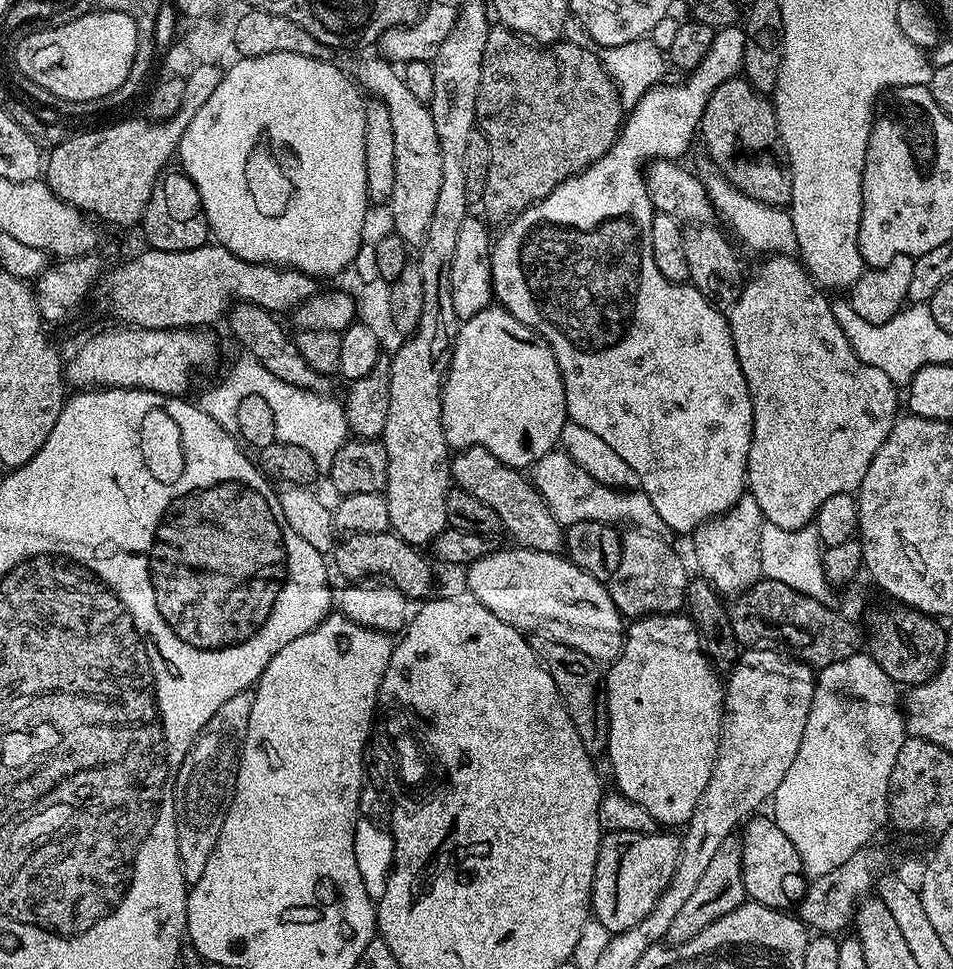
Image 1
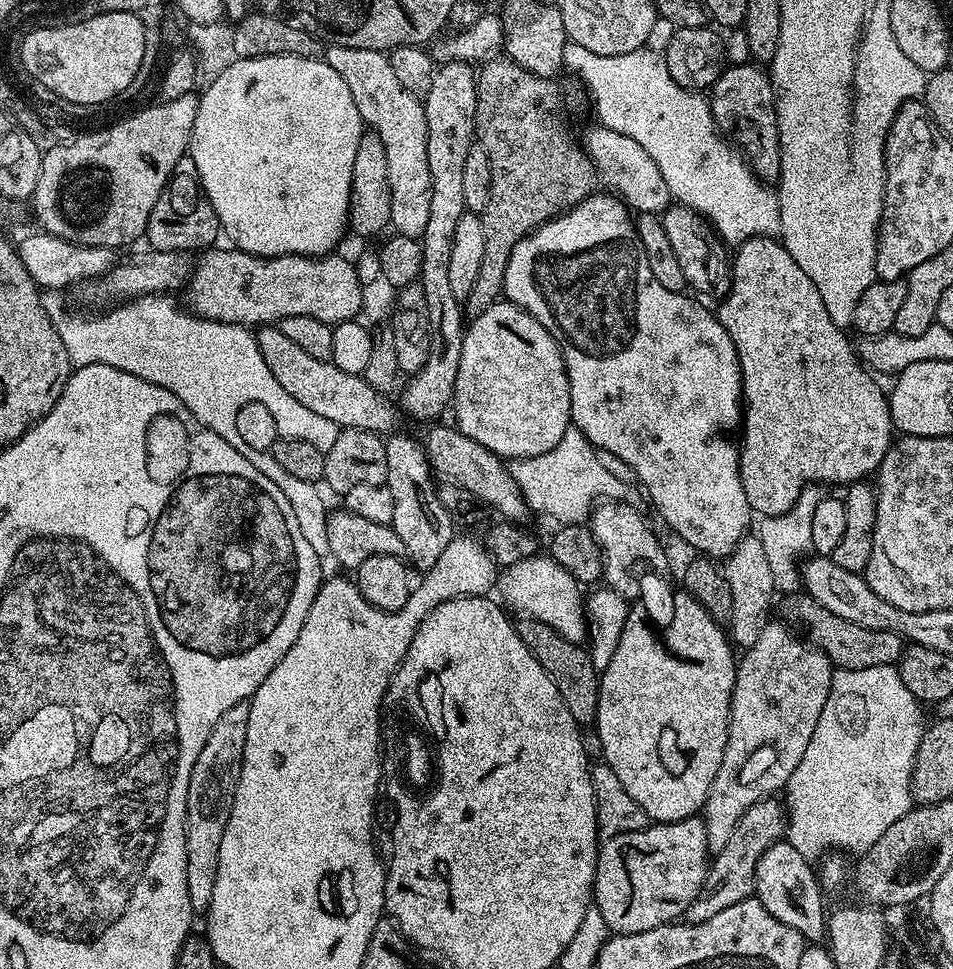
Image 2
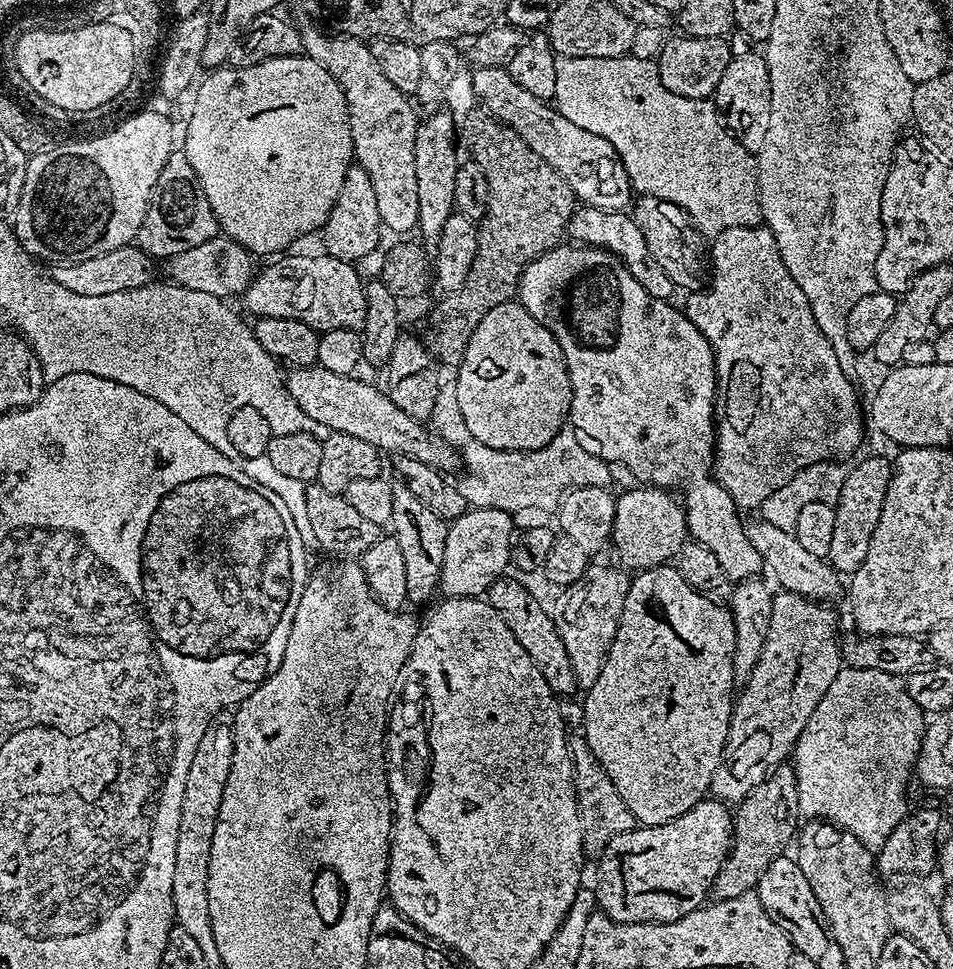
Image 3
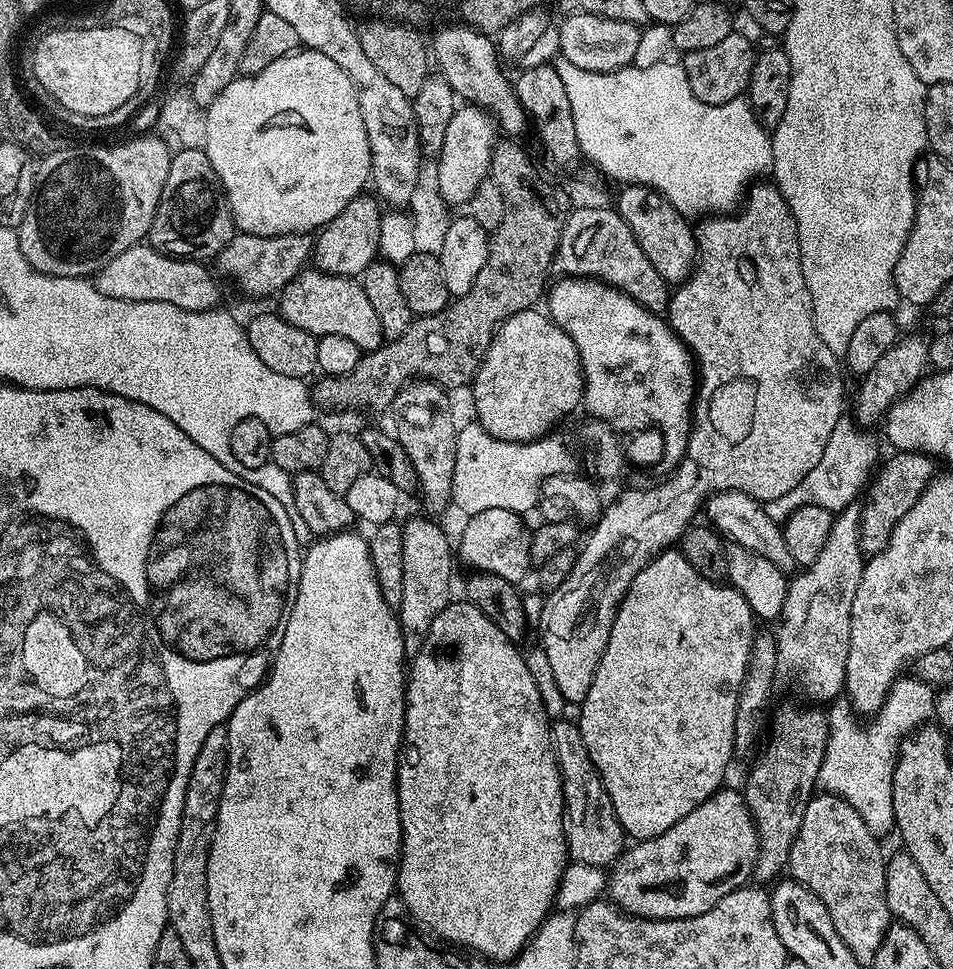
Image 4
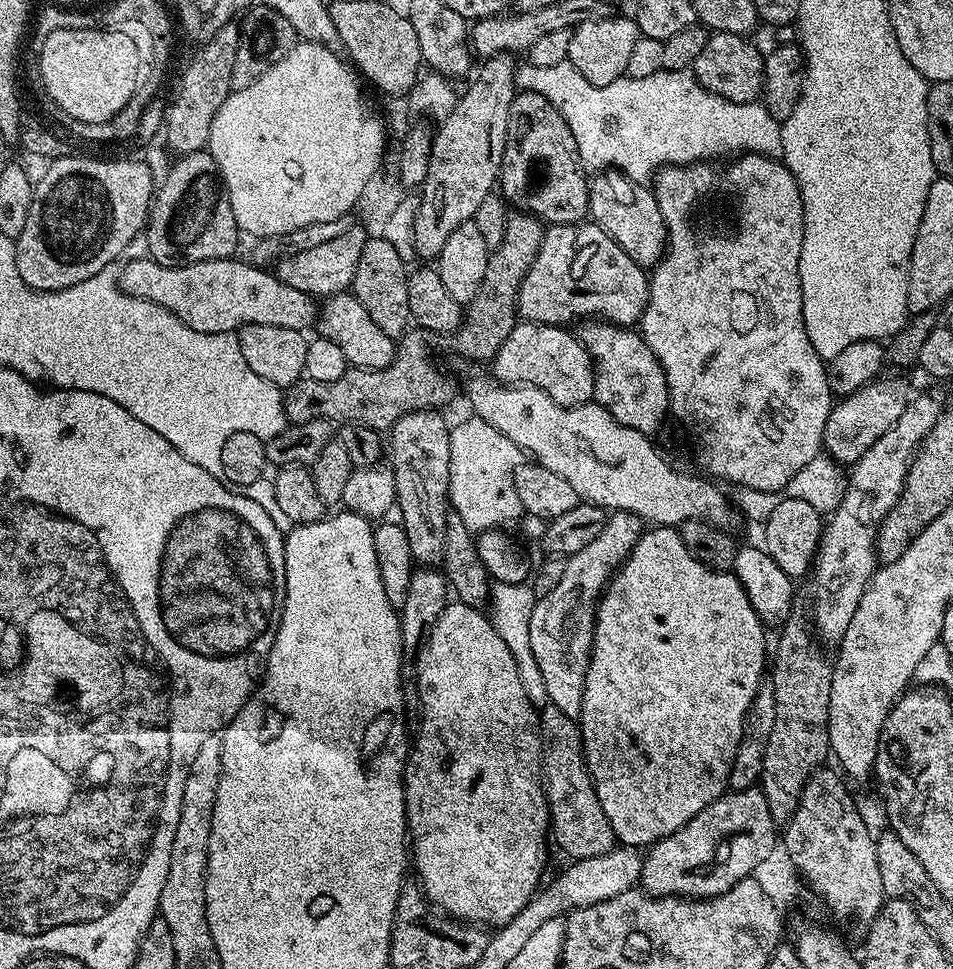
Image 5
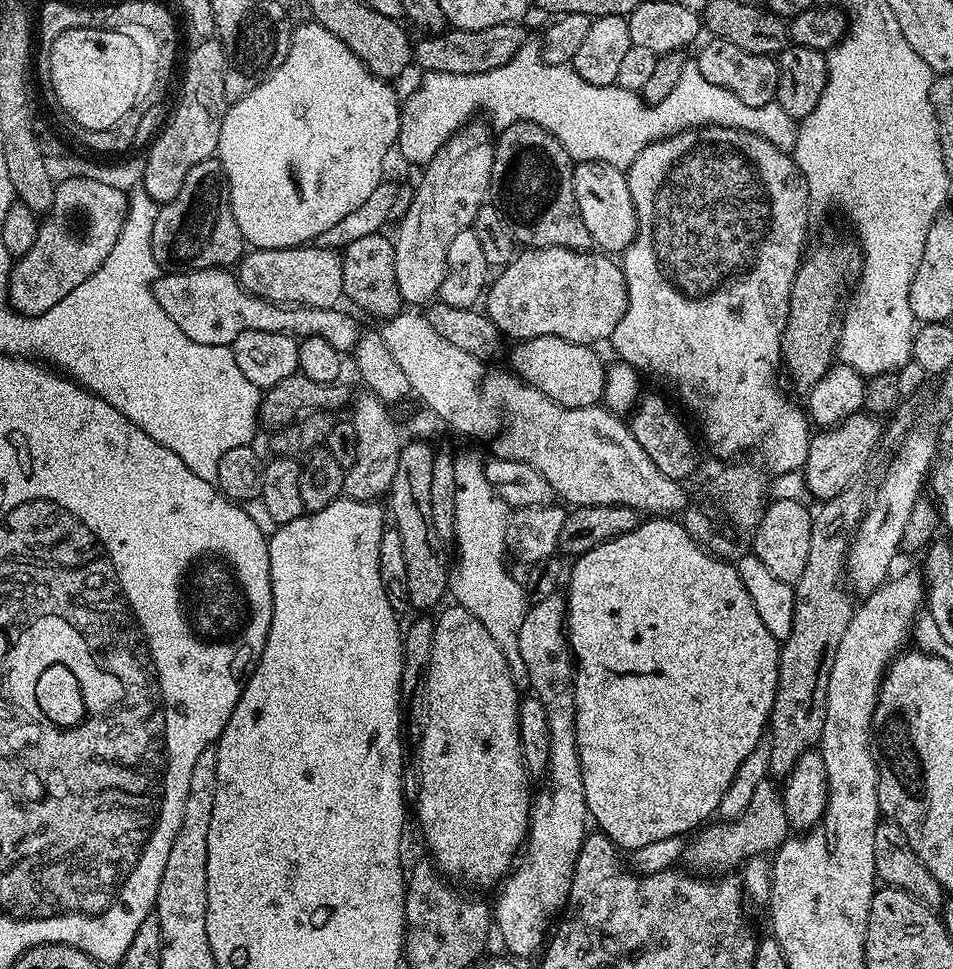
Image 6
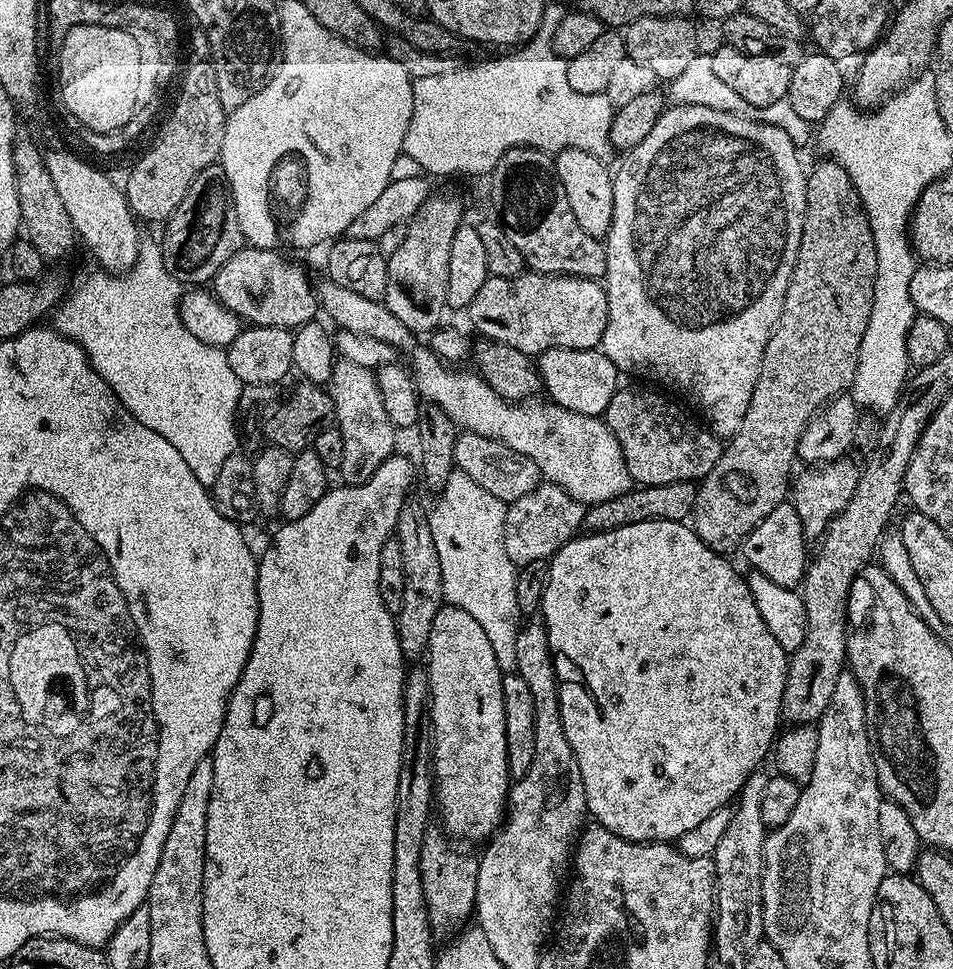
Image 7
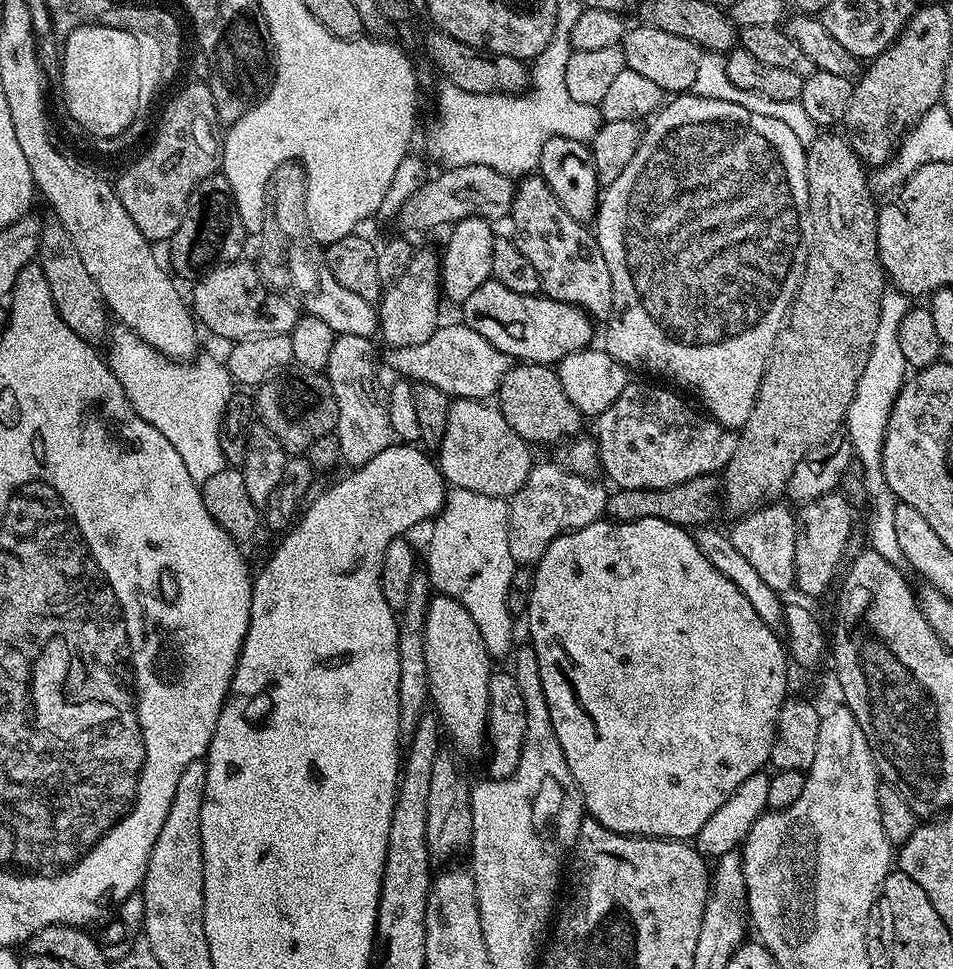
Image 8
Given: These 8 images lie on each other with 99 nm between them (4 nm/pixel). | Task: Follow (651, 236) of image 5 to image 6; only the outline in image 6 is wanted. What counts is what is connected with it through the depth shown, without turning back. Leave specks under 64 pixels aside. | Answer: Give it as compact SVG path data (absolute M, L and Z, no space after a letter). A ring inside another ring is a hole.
M582 160L573 167L574 198L578 202L578 214L582 214L582 222L590 234L593 245L605 254L622 254L636 237L636 207L630 198L630 186L623 168L610 166L610 162L601 160Z

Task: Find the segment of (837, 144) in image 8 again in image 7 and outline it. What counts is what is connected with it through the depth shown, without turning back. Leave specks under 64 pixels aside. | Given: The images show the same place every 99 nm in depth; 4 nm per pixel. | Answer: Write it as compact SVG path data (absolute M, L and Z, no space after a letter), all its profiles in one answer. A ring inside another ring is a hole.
M824 158L821 161L821 164L813 172L811 169L806 176L808 185L806 186L806 214L802 226L802 242L798 246L798 258L794 262L790 286L786 286L786 298L782 302L782 314L778 318L776 327L773 328L770 338L766 342L766 350L762 354L762 366L758 374L758 382L754 386L754 394L748 403L746 418L739 430L723 445L714 470L710 470L710 474L706 474L704 479L699 481L696 490L696 508L690 517L691 527L696 529L698 538L702 538L702 542L706 542L706 546L710 546L721 554L732 554L735 548L737 551L743 545L744 539L750 534L750 530L754 530L754 526L758 526L758 522L762 522L762 518L766 518L766 514L770 514L770 510L774 510L774 506L785 503L789 499L790 485L794 480L792 463L797 463L798 460L796 447L800 441L800 436L808 429L812 417L821 411L828 401L836 399L837 396L847 393L851 389L852 379L858 370L858 354L862 346L862 336L866 334L866 326L870 322L870 310L874 302L872 281L876 279L876 271L878 270L874 234L870 230L868 215L862 206L858 190L854 190L854 182L850 182L850 174L846 174L846 170L842 170L842 166L837 160Z

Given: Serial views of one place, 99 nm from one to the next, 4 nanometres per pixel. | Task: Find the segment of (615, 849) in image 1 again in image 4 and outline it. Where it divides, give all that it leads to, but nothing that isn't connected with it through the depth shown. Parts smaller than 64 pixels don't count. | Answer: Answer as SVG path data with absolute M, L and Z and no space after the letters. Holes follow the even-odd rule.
M728 787L717 788L715 794L690 810L690 814L670 826L670 830L649 840L637 840L625 847L612 861L608 872L606 892L611 903L627 915L643 916L645 920L685 920L691 916L706 914L706 910L718 906L718 902L722 902L726 894L745 887L756 871L760 839L756 833L752 811L744 801L743 791L736 789L735 792Z

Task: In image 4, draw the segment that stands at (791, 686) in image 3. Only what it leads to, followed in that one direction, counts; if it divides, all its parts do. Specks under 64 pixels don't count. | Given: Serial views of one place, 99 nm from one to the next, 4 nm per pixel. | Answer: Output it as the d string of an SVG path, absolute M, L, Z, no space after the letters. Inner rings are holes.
M849 506L835 513L830 526L830 538L826 538L826 546L822 546L822 554L813 564L803 569L801 576L792 576L788 581L786 602L782 602L782 610L778 623L774 628L776 637L776 670L781 677L796 676L796 684L809 696L809 701L828 700L832 702L836 696L845 691L846 654L850 650L850 614L854 606L854 594L858 594L858 582L862 582L866 557L860 550L860 508Z

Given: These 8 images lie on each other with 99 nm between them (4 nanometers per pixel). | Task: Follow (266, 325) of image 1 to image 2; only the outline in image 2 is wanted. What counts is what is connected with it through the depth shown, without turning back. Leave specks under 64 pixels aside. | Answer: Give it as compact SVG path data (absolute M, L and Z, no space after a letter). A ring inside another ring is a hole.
M264 326L255 333L258 350L270 368L272 380L290 394L290 398L302 402L314 414L322 418L330 418L339 428L361 428L377 434L388 434L396 424L397 409L379 389L372 388L363 376L346 374L346 370L338 370L331 360L310 358L306 350L301 350L278 326Z

